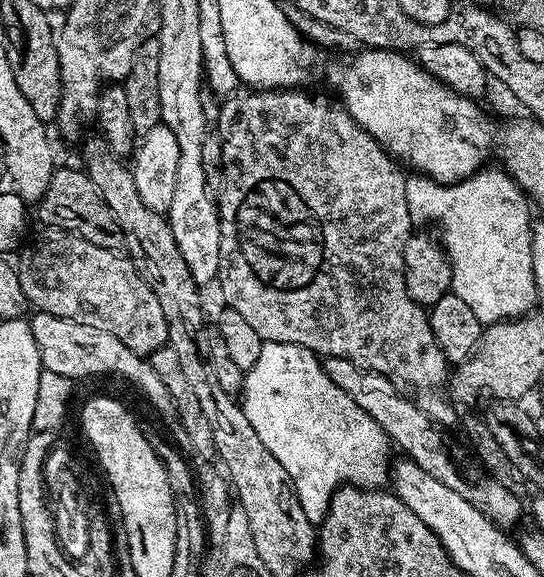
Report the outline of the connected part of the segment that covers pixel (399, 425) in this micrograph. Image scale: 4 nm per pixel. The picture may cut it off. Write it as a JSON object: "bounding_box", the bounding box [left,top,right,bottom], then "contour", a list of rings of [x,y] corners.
{"bounding_box":[323,356,525,530],"contour":[[[332,356],[323,361],[323,366],[334,384],[341,386],[342,390],[350,394],[350,398],[353,398],[362,410],[370,414],[386,430],[388,439],[399,449],[401,447],[409,459],[418,466],[422,466],[422,470],[426,470],[426,474],[438,478],[438,482],[442,482],[442,486],[450,486],[450,490],[462,494],[462,498],[466,498],[466,502],[473,504],[479,512],[486,514],[486,518],[490,518],[497,526],[505,530],[512,530],[512,527],[519,522],[520,515],[523,512],[525,515],[525,505],[524,508],[520,505],[521,497],[517,493],[506,490],[506,486],[502,486],[498,481],[491,478],[467,480],[466,477],[460,476],[460,468],[456,465],[451,450],[440,441],[444,436],[445,429],[441,425],[435,424],[430,418],[430,414],[422,411],[415,401],[409,400],[397,385],[390,382],[384,375],[378,372],[367,372],[355,366],[349,359]]]}

